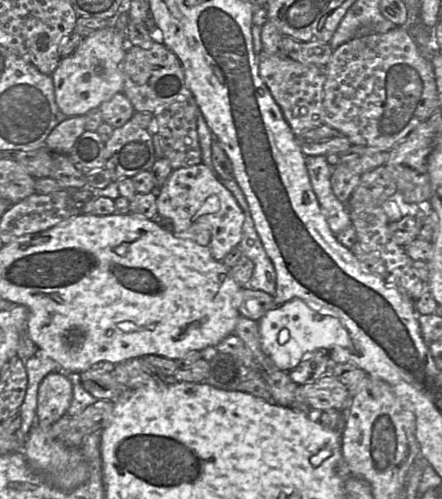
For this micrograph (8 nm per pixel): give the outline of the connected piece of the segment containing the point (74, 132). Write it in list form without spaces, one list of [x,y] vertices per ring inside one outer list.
[[[87,114],[69,117],[59,123],[49,134],[45,147],[52,153],[68,155],[79,136],[86,131]]]

